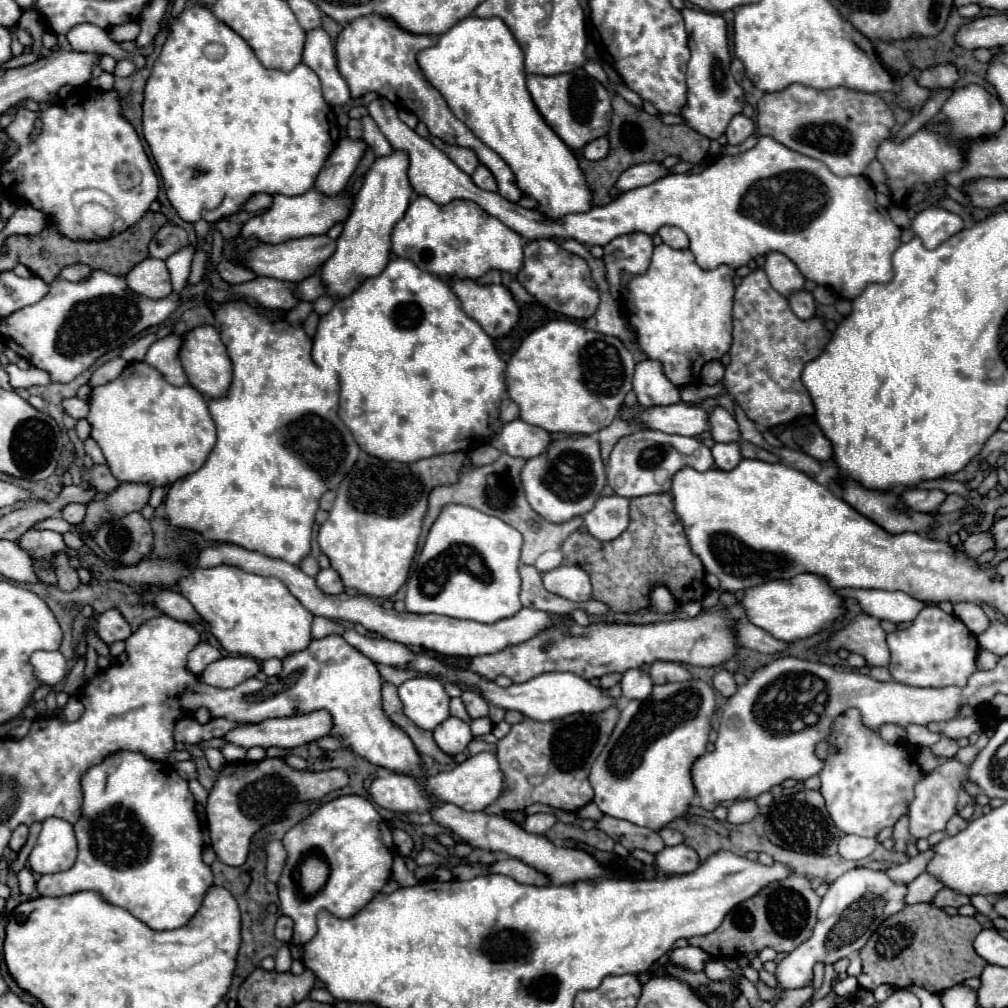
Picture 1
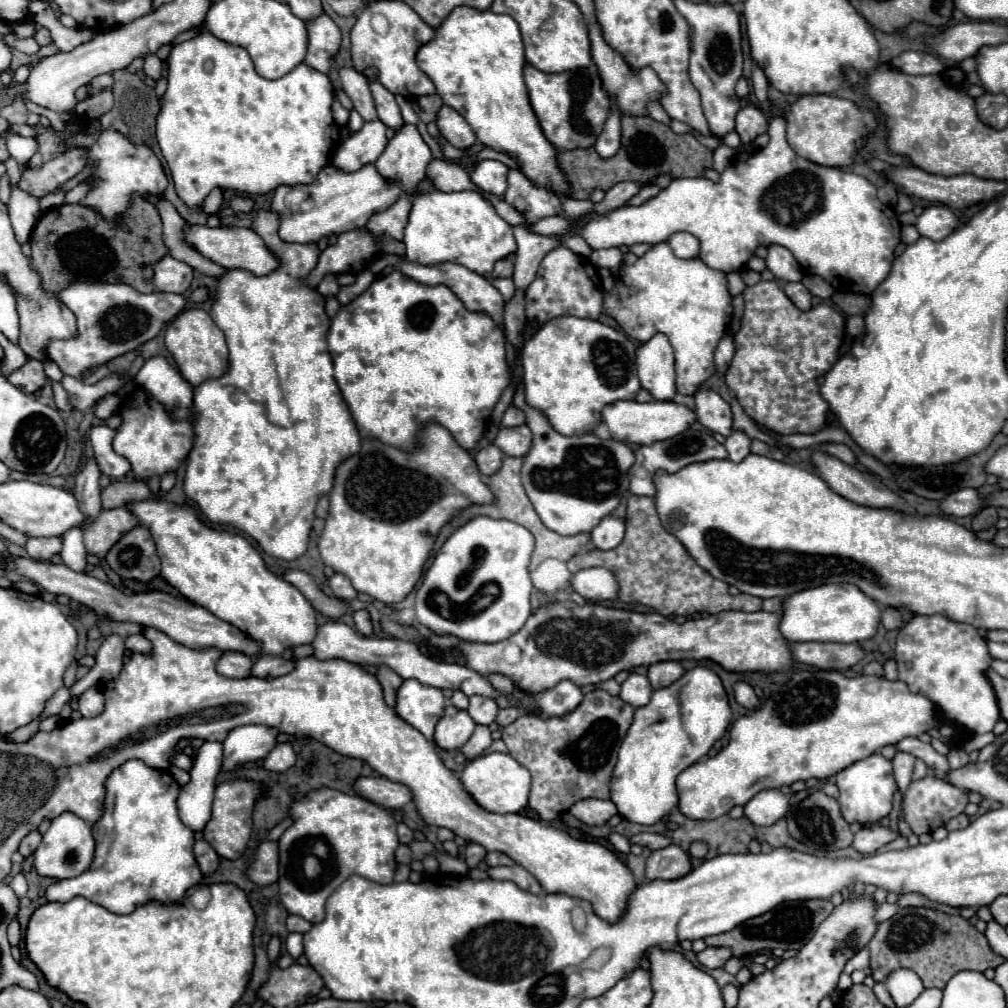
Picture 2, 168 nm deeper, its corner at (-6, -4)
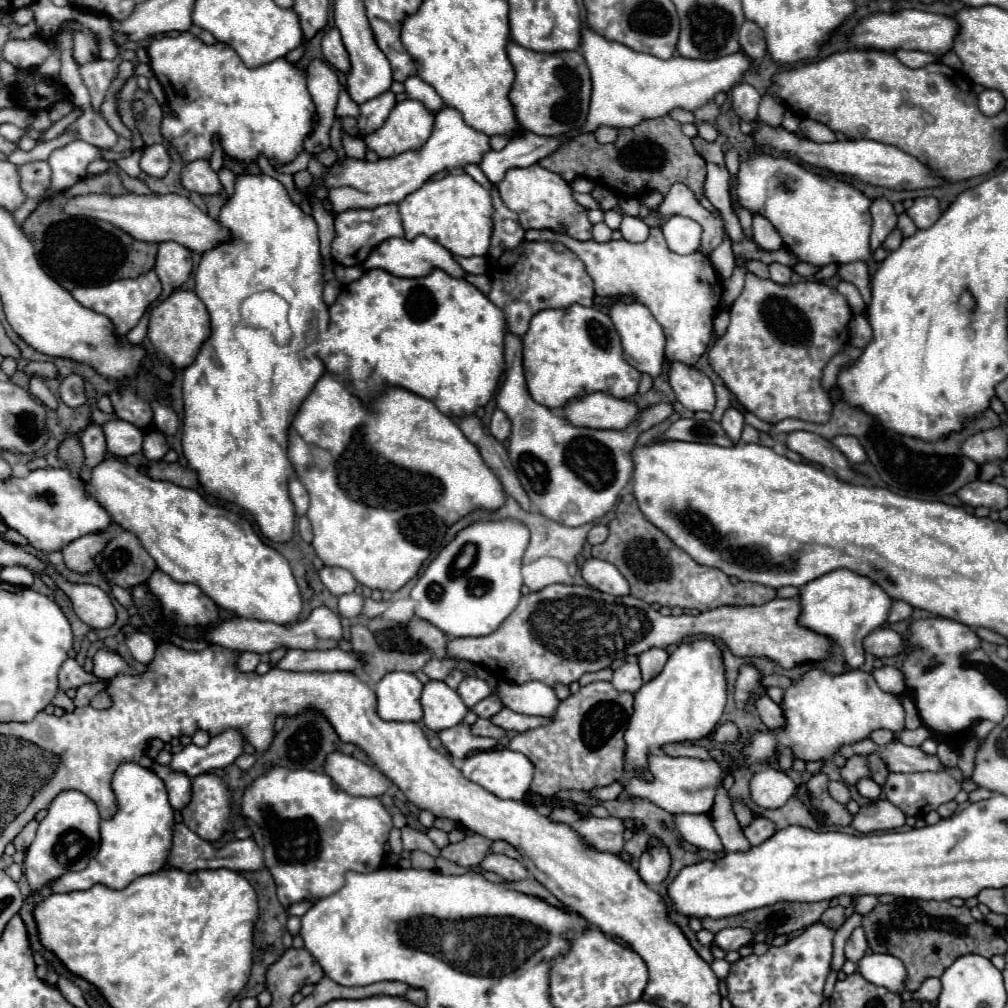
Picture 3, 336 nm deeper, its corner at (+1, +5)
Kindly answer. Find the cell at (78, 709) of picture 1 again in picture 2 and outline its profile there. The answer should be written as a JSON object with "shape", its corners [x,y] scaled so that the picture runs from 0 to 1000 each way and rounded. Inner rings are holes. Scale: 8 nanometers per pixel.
{"shape":[[[88,683],[78,690],[78,706],[84,712],[98,710],[102,706],[102,688],[96,683]]]}

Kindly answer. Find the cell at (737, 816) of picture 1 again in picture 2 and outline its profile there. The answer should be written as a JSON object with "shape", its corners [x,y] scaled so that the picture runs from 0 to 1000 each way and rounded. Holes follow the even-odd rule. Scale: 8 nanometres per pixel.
{"shape":[[[757,784],[739,798],[739,810],[751,819],[765,819],[781,806],[781,790],[773,784]]]}

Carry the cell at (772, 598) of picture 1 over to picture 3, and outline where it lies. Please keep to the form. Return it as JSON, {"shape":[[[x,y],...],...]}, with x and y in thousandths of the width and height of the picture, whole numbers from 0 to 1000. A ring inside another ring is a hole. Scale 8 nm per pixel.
{"shape":[[[829,564],[798,580],[794,584],[794,598],[796,598],[794,620],[827,634],[831,642],[837,644],[839,658],[845,664],[851,664],[857,658],[857,644],[855,644],[857,632],[881,616],[881,608],[887,594],[865,574],[841,564]]]}

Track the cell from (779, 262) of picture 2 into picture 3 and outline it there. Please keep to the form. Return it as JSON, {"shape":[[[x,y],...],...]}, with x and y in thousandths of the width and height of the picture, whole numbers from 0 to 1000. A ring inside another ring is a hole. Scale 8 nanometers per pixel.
{"shape":[[[748,211],[748,219],[746,219],[746,229],[750,231],[748,239],[760,247],[760,249],[772,249],[776,245],[776,235],[772,233],[772,229],[768,227],[768,223],[758,215]]]}

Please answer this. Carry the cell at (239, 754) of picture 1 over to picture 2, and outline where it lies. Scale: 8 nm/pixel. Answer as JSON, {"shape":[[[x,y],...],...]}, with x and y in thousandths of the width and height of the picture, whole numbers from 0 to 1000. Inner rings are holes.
{"shape":[[[203,736],[197,742],[189,764],[189,776],[180,782],[178,810],[189,823],[201,823],[209,812],[209,798],[213,786],[213,772],[219,766],[221,738]]]}

